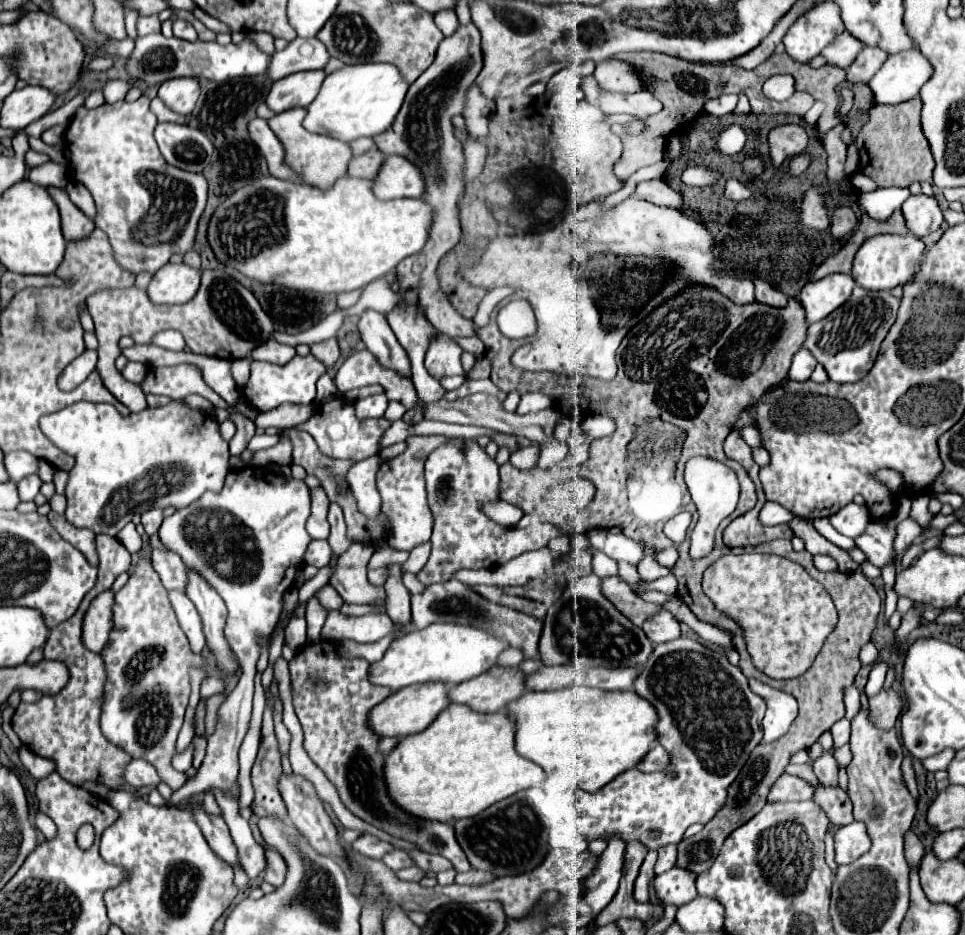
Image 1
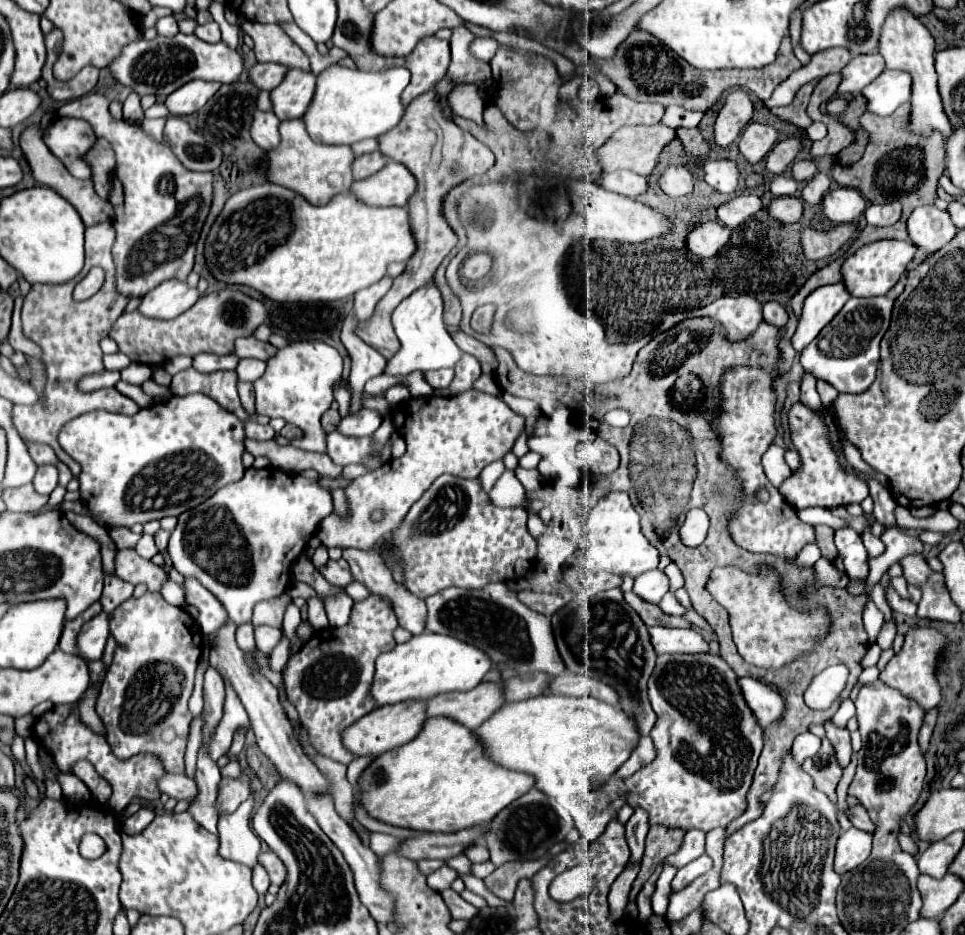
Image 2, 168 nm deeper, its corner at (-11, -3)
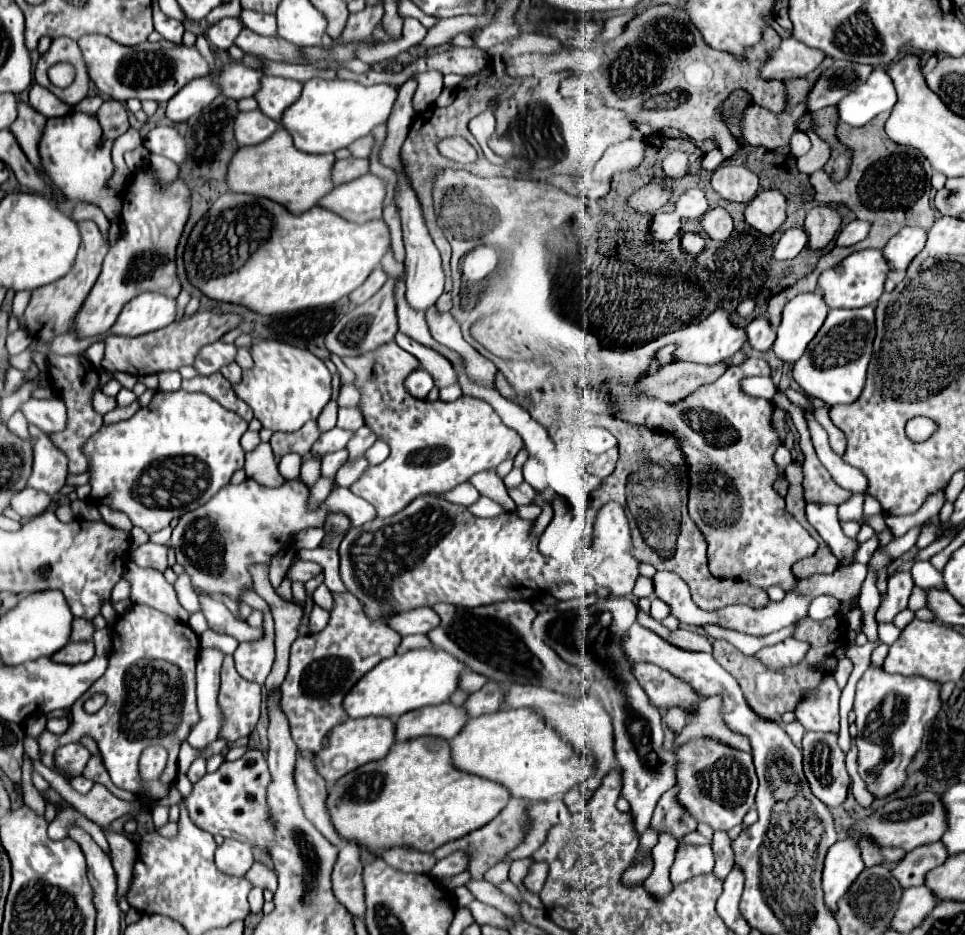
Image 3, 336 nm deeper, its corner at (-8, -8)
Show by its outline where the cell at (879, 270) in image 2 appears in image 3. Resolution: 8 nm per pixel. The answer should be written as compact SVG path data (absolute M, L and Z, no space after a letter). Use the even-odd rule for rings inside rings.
M860 250L844 258L840 266L826 270L818 280L818 286L830 308L862 308L878 302L880 294L884 292L884 282L888 272L890 266L882 250Z

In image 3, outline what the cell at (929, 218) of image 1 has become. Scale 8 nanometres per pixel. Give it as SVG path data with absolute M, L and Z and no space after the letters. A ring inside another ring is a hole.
M904 226L888 242L888 246L884 246L884 256L888 258L892 270L906 270L912 258L916 258L916 254L924 250L926 240L928 240L928 230L924 230L922 226Z

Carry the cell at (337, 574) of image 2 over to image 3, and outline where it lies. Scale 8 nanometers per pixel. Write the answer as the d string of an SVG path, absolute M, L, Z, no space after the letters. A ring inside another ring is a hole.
M298 562L288 570L286 576L292 578L292 580L298 580L298 582L308 582L310 578L314 578L314 576L318 576L322 572L324 572L324 568L320 564L316 564L316 562Z

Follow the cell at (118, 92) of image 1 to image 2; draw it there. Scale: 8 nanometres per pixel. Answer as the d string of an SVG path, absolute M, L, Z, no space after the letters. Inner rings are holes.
M131 93L125 103L123 103L123 117L127 121L135 121L135 123L141 123L145 119L143 115L143 109L141 109L141 103L139 103L139 95L137 93Z

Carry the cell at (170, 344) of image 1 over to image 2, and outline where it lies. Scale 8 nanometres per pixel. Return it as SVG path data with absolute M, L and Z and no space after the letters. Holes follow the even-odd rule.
M175 357L175 359L171 359L171 361L165 365L165 371L171 373L171 375L175 375L175 373L187 369L187 367L191 367L191 357Z

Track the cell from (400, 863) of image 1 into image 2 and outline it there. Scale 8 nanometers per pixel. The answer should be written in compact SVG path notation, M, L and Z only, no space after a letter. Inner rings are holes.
M423 859L423 861L417 861L417 865L419 865L419 871L423 873L423 875L429 875L429 873L433 873L433 871L437 871L439 867L443 867L445 865L445 861L441 861L441 859Z

